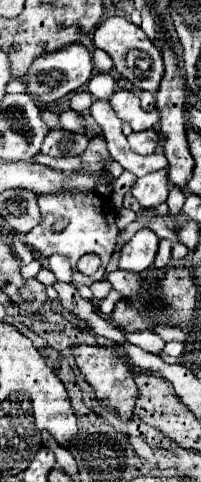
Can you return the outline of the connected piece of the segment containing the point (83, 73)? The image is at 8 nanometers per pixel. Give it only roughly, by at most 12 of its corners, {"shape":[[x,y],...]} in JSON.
{"shape":[[79,43],[39,55],[23,75],[27,93],[53,103],[87,83]]}

